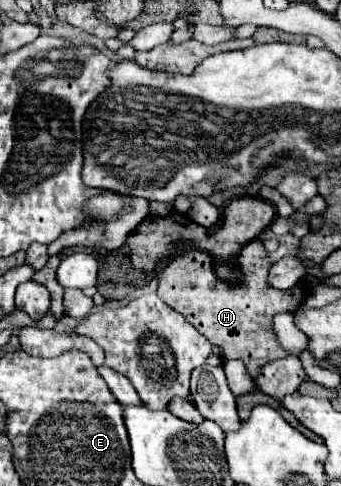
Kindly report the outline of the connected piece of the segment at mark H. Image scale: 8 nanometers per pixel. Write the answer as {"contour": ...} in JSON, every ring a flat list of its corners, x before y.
{"contour":[[259,239,243,246,235,258,235,264,239,272,243,269,241,275,239,274,237,282,225,282,217,278,211,254,203,250,183,248,177,256,169,258,161,270,157,270,157,294,171,308,181,312,211,344,221,346,223,358,243,360,251,378,255,380,261,366,291,354,281,348,277,334,273,332,273,316,279,312,299,310,307,296,307,286,297,284,291,290,271,288,267,282,271,260]]}

